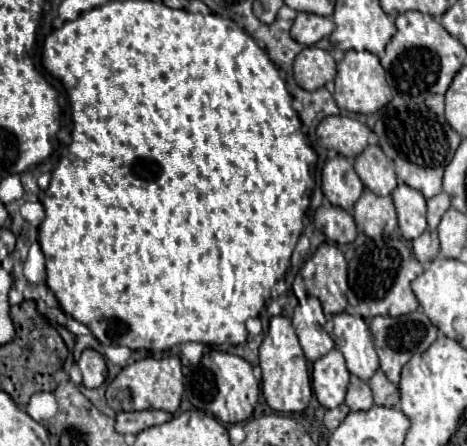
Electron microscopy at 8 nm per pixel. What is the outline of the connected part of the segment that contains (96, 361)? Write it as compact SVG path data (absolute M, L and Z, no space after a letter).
M84 350L80 360L78 360L78 368L82 372L84 378L84 386L86 388L98 388L104 384L108 368L106 368L106 360L100 352L96 350Z

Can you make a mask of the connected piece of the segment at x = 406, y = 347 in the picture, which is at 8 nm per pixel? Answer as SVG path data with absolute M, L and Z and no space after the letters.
M414 310L406 316L376 316L370 320L370 332L374 336L374 344L376 344L376 352L380 358L380 370L388 376L388 380L392 380L392 384L400 382L400 370L402 366L412 358L412 354L416 352L424 352L438 336L436 326L428 320L428 316L422 310Z

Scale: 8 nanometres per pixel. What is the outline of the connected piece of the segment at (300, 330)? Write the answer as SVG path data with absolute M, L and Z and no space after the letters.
M310 296L310 298L306 298L306 302L302 302L300 306L294 308L292 326L298 334L304 356L310 362L318 360L328 350L334 348L334 342L328 336L328 332L324 330L324 324L326 324L326 318L322 314L322 306L320 306L318 298Z

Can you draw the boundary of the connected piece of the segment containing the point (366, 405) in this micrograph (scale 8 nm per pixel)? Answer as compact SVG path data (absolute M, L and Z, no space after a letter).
M350 376L348 392L346 392L346 406L350 410L370 410L372 408L372 390L368 384L356 376Z

